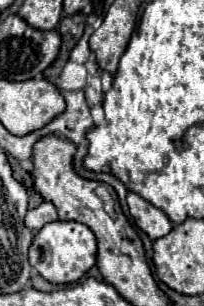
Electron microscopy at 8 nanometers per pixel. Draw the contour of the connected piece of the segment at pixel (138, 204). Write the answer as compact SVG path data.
M129 193L127 195L127 205L129 205L129 213L135 219L135 223L151 237L151 239L161 239L167 233L171 233L173 223L169 221L169 217L157 209L155 205L151 205L149 201L145 201L143 197L139 197L137 193Z

